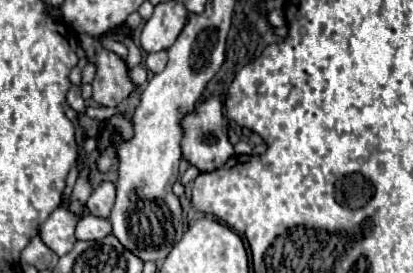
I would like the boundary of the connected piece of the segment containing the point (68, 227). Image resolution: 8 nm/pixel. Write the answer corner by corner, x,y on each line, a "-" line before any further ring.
64,199
62,205
42,223
42,229
40,229
42,241
58,255
66,255
76,243
74,229
76,229
76,223
80,221
80,215
70,211
68,203
70,199

